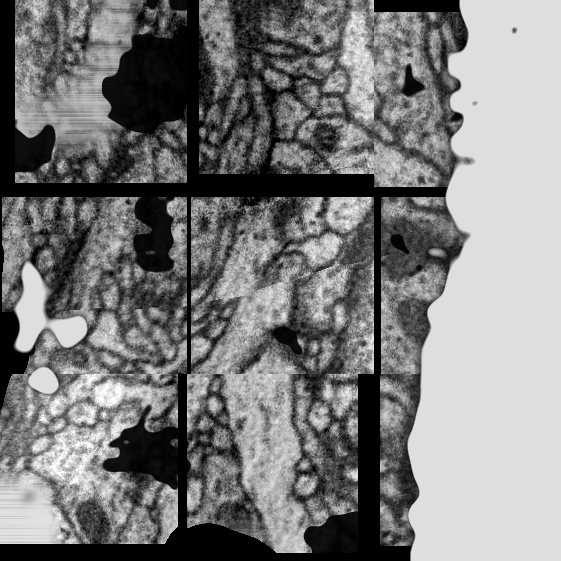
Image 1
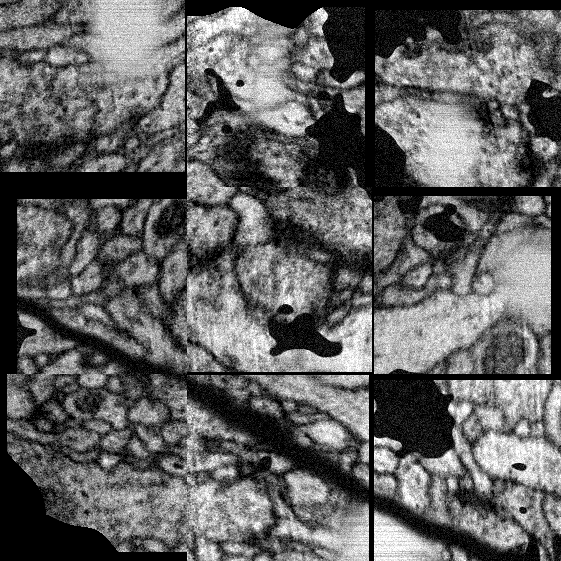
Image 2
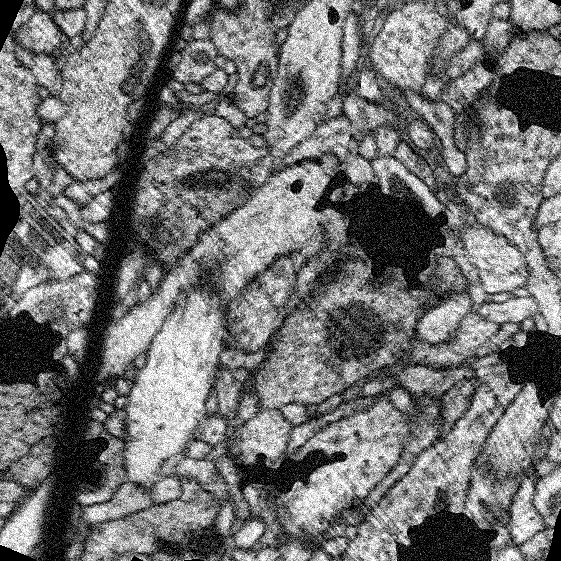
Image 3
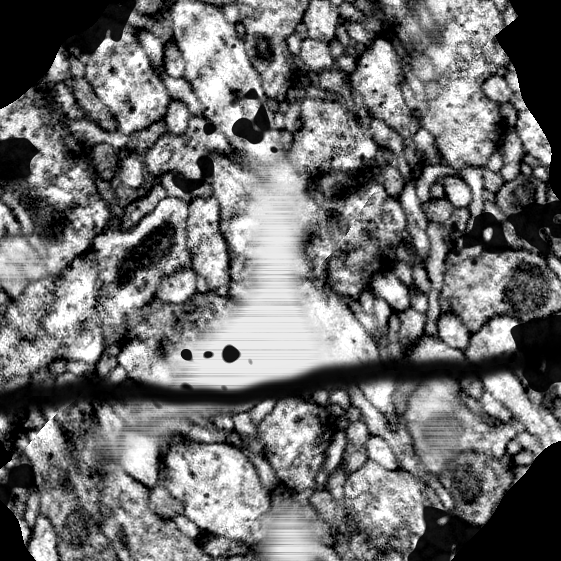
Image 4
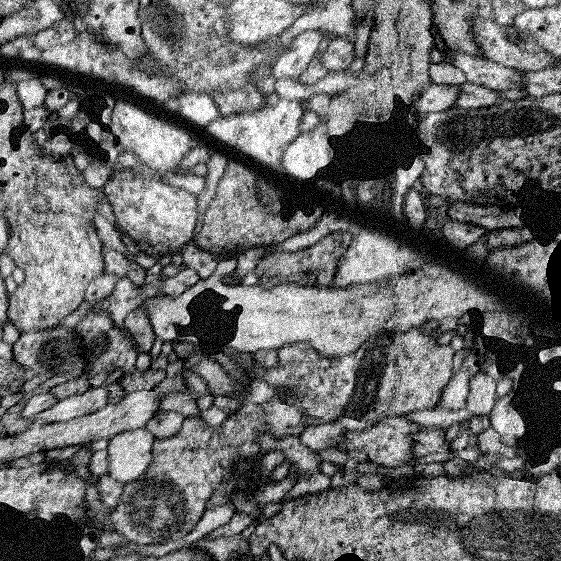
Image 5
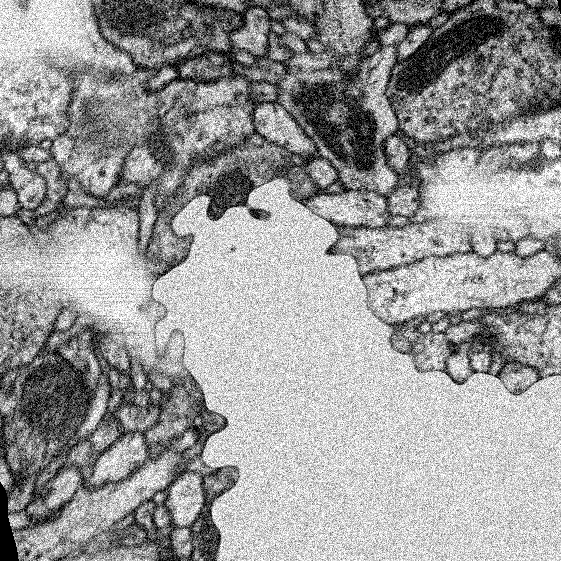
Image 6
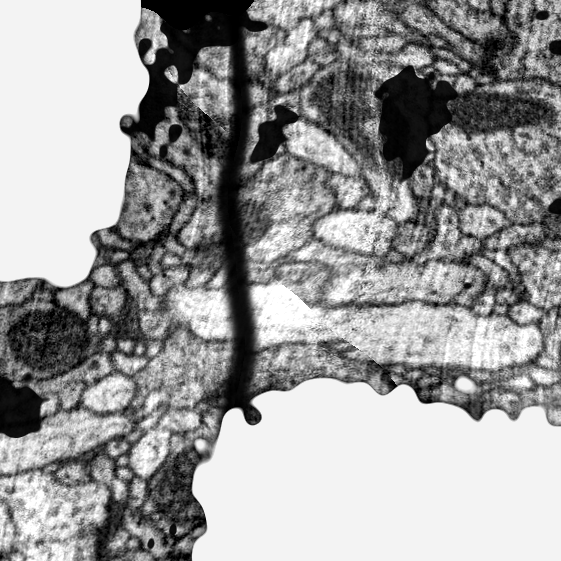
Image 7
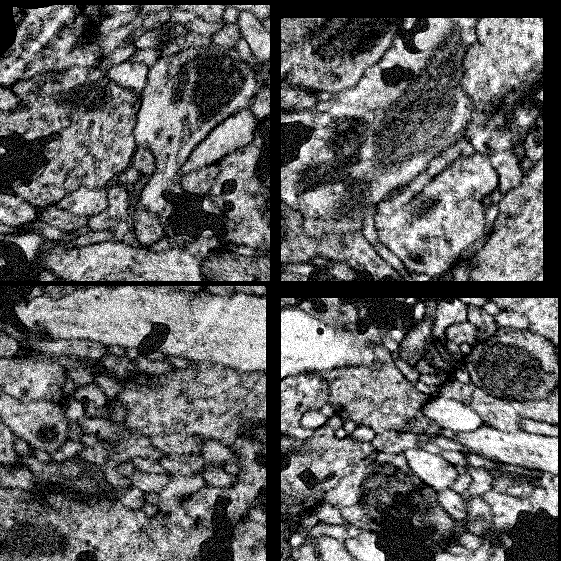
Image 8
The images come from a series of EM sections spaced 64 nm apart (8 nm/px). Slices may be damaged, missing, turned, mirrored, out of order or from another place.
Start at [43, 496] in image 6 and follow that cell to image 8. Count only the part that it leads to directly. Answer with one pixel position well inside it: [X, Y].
[529, 426]

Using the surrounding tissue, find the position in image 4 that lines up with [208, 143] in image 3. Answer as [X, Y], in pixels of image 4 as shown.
[323, 134]

